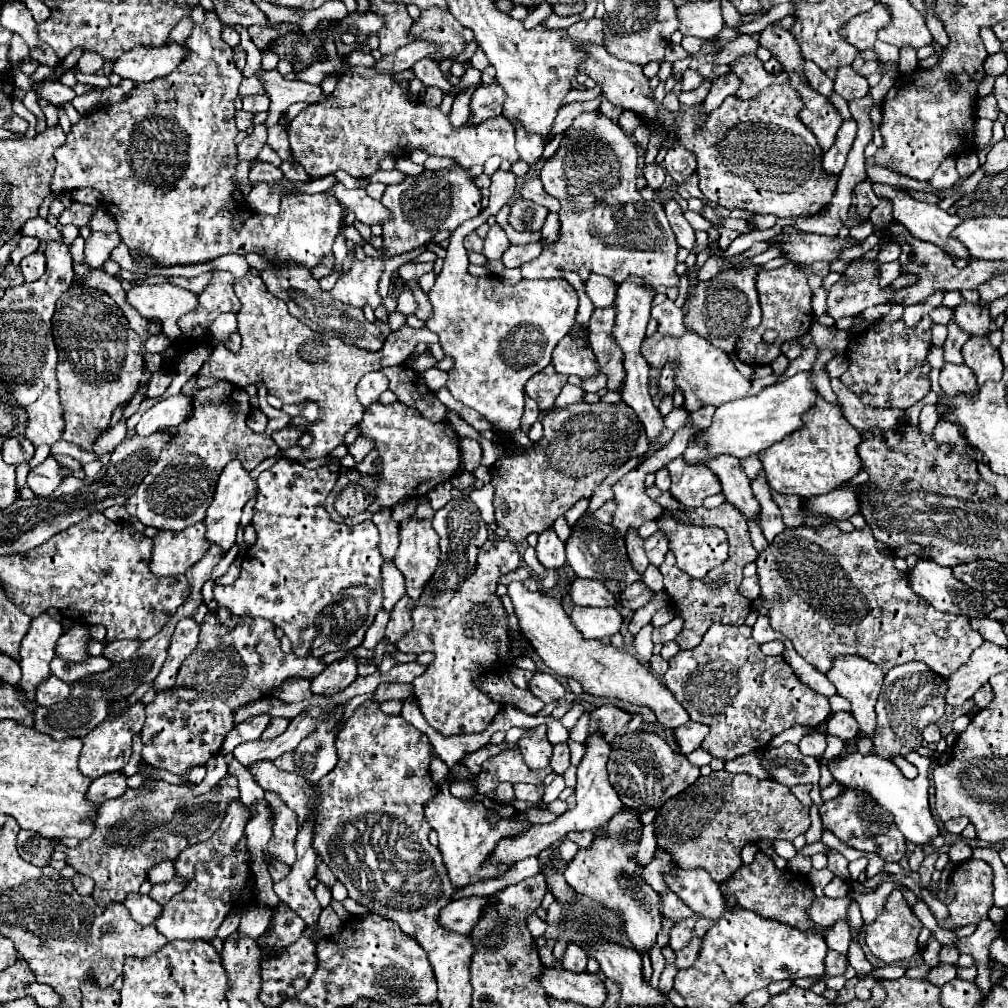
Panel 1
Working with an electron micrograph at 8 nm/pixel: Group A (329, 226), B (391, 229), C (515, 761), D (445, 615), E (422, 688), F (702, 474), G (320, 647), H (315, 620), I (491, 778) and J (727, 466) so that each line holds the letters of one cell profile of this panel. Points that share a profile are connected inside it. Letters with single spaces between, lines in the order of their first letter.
A
B
C I
D E
F
G H
J

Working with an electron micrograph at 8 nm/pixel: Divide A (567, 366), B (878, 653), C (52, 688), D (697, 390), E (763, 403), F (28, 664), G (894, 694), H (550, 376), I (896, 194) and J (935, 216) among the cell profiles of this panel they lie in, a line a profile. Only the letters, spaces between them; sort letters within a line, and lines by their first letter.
A
B
C
D
E
F
G
H
I J

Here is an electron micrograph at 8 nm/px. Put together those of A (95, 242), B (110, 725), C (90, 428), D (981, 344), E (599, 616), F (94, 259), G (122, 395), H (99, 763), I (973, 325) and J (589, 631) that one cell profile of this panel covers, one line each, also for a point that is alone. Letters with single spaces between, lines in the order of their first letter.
A F
B H
C G
D
E J
I

